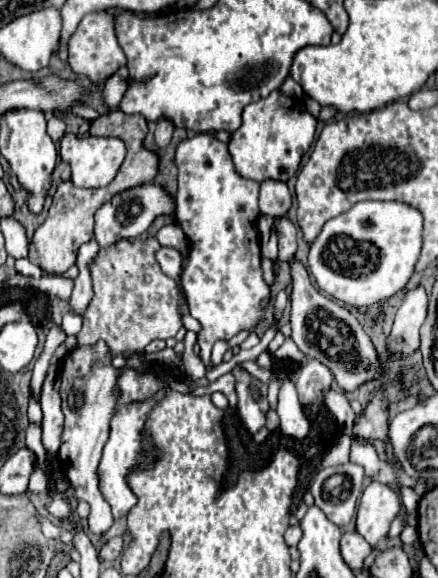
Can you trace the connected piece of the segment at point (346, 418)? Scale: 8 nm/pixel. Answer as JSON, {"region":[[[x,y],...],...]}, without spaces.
{"region":[[[328,388],[328,392],[324,392],[324,400],[326,400],[326,408],[336,416],[338,424],[342,426],[344,434],[352,436],[352,420],[354,420],[354,410],[350,408],[344,392]]]}

